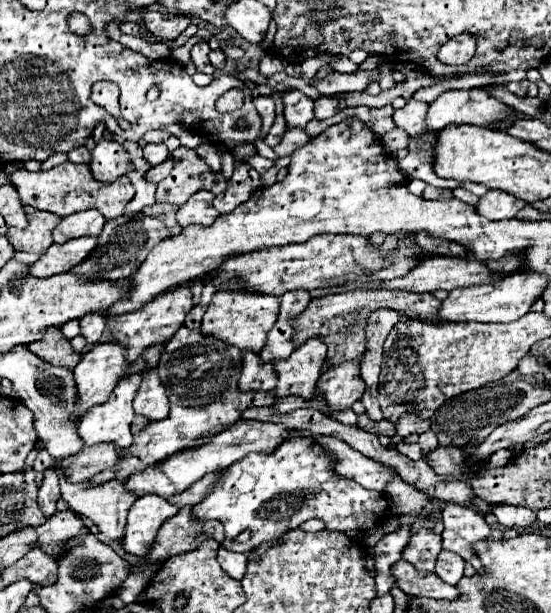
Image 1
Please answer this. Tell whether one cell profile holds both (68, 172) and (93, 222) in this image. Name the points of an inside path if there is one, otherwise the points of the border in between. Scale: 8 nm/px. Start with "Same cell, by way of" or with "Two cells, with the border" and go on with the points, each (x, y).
Two cells, with the border (62, 218), (68, 217), (69, 215), (73, 215), (73, 213), (94, 209), (101, 213), (101, 215), (105, 217), (106, 220)

